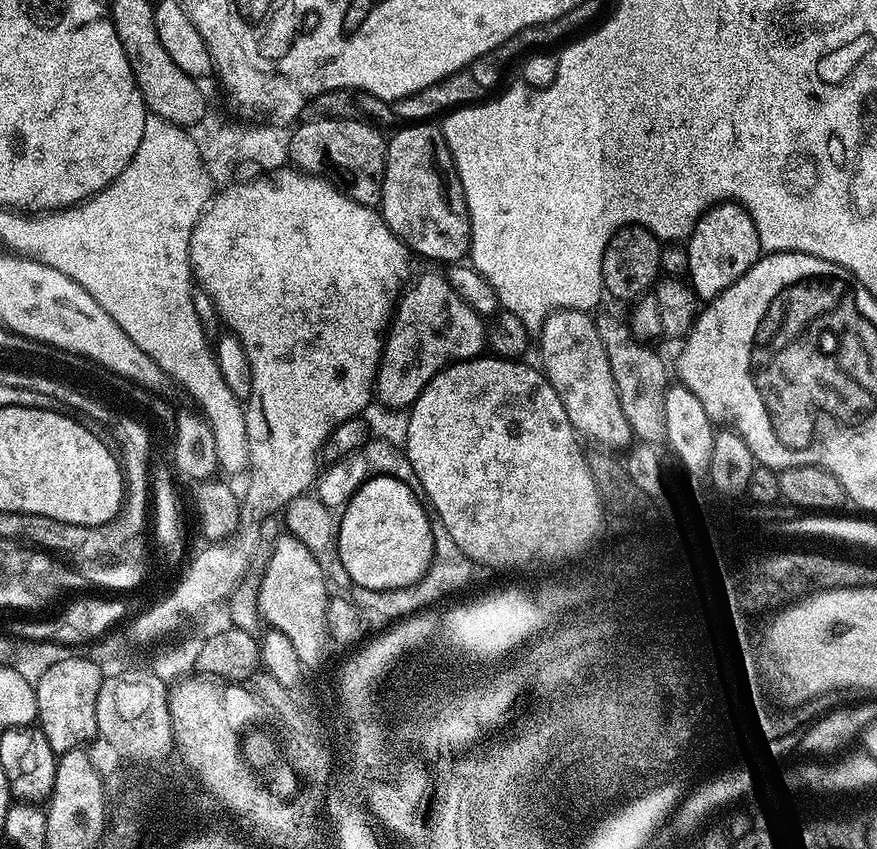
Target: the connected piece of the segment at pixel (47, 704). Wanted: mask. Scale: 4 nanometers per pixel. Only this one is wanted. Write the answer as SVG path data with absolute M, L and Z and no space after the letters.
M84 654L82 656L68 655L64 661L55 663L46 674L42 675L42 678L38 678L34 685L36 690L36 720L40 731L46 734L46 742L50 742L50 746L58 754L87 745L87 740L93 739L95 741L97 739L96 699L104 678L105 676L100 672L98 666Z

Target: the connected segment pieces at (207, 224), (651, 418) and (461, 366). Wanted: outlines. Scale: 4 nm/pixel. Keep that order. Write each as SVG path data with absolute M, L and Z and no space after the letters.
M292 166L269 171L260 175L257 180L245 184L232 182L225 192L217 191L208 207L201 212L200 220L192 227L188 243L188 261L192 263L192 275L198 288L213 300L221 325L242 346L252 375L252 393L246 401L244 414L248 439L248 485L244 492L242 488L240 508L275 508L278 513L287 509L291 500L309 491L316 483L316 460L318 464L318 457L328 435L342 422L359 417L364 408L373 403L376 372L380 369L384 338L396 305L413 275L412 260L414 261L413 253L388 229L384 217L375 207L354 202L323 176L310 176Z
M597 315L595 322L598 338L602 338L602 346L610 362L610 374L614 374L614 386L622 402L622 414L626 414L626 422L630 422L633 437L637 441L645 440L648 444L663 441L667 434L664 396L670 387L669 365L659 356L655 347L636 340L624 320L622 322L616 316Z
M481 354L475 360L458 360L447 368L440 369L439 374L426 385L422 394L418 394L418 398L407 409L407 428L403 430L403 452L410 466L414 466L414 474L418 474L426 494L430 494L431 511L435 519L446 528L458 550L467 556L473 565L485 564L488 568L501 570L508 570L520 557L534 555L541 550L563 550L568 543L584 540L587 531L591 531L591 527L602 514L602 498L599 493L596 494L598 486L592 478L589 461L586 458L584 461L578 433L572 429L572 423L566 418L562 398L558 398L554 386L550 386L548 377L539 367L531 368L528 364L520 363L524 362L499 358L494 354Z

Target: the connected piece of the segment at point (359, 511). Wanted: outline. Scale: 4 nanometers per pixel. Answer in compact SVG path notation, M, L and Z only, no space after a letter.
M389 476L372 477L350 498L340 523L336 549L342 558L345 577L358 587L382 591L418 583L432 562L434 538L431 536L431 524L429 513L418 502L418 498L410 494L406 485Z

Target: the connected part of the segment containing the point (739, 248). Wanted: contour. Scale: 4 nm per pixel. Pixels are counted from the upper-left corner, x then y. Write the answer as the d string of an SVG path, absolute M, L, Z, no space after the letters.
M735 202L713 204L708 211L702 213L699 222L692 228L692 234L686 241L686 247L688 250L686 280L695 295L704 302L712 300L718 294L722 294L722 290L726 290L734 282L738 282L738 278L742 278L746 274L746 270L753 268L762 255L758 230L754 226L750 214Z

